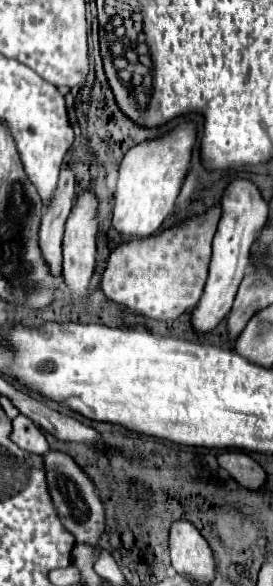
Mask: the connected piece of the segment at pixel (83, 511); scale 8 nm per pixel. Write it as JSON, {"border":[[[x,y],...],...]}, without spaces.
{"border":[[[49,451],[45,455],[45,471],[49,493],[53,497],[53,503],[59,511],[59,519],[65,525],[65,529],[75,535],[77,543],[97,543],[105,531],[105,507],[95,491],[93,481],[67,453],[59,451]]]}

